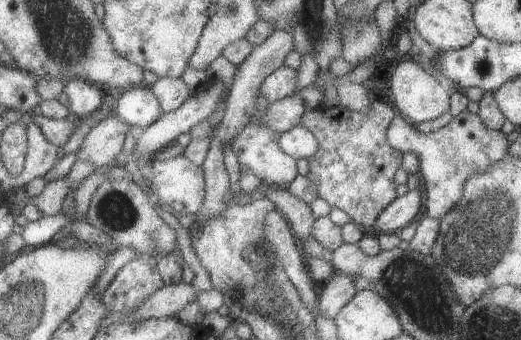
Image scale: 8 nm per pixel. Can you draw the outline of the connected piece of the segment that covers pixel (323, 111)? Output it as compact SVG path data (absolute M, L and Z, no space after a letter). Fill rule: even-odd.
M388 99L370 102L372 104L367 114L347 111L343 106L338 105L307 110L302 113L299 120L299 125L307 128L318 141L316 152L306 159L309 165L307 179L315 185L318 197L328 203L331 208L336 207L344 211L350 221L354 221L363 230L372 229L377 215L397 197L395 195L394 173L402 164L402 153L393 149L386 140L387 128L396 111Z

